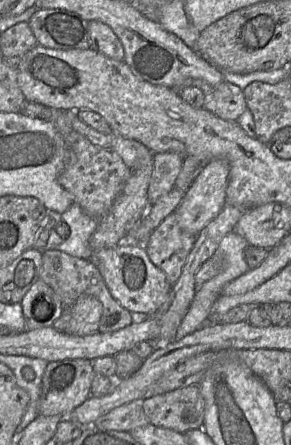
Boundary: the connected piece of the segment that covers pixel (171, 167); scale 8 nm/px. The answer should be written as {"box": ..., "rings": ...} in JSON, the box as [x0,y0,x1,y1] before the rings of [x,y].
{"box":[148,153,183,203],"rings":[[[154,153],[153,170],[148,189],[149,203],[154,203],[174,188],[182,163],[183,157],[178,153]]]}

